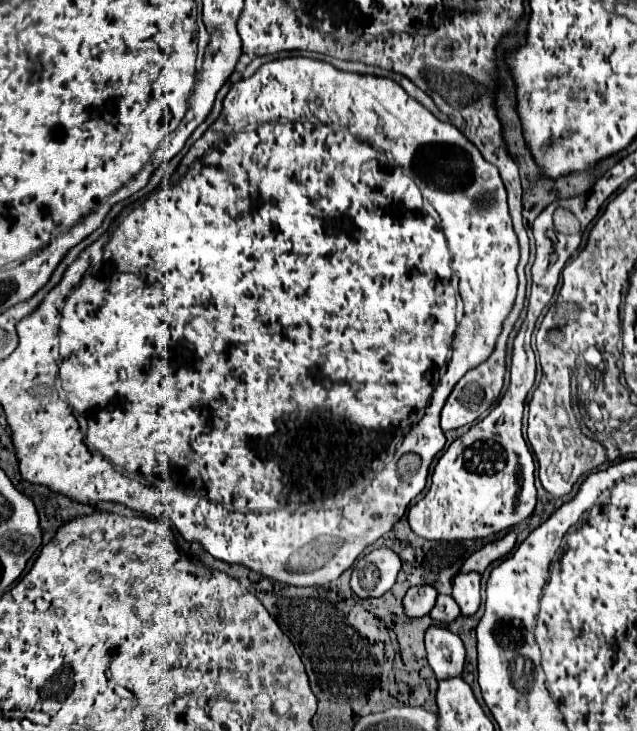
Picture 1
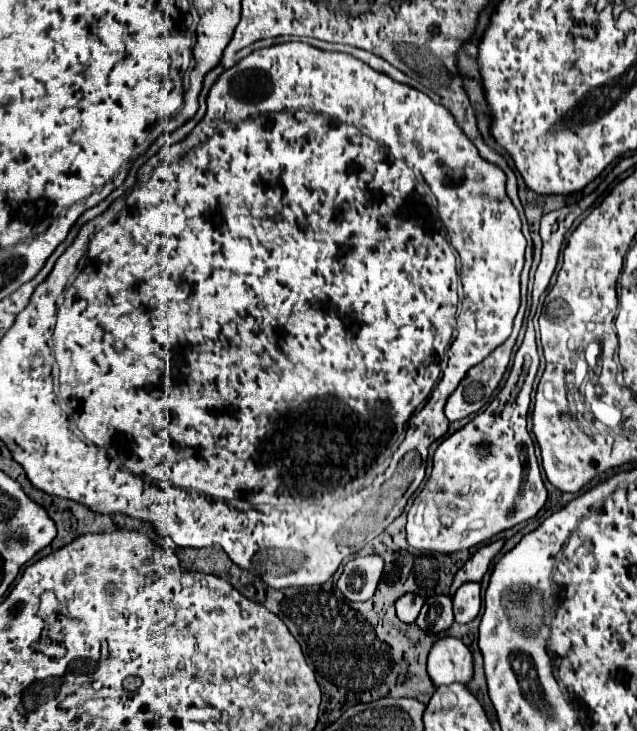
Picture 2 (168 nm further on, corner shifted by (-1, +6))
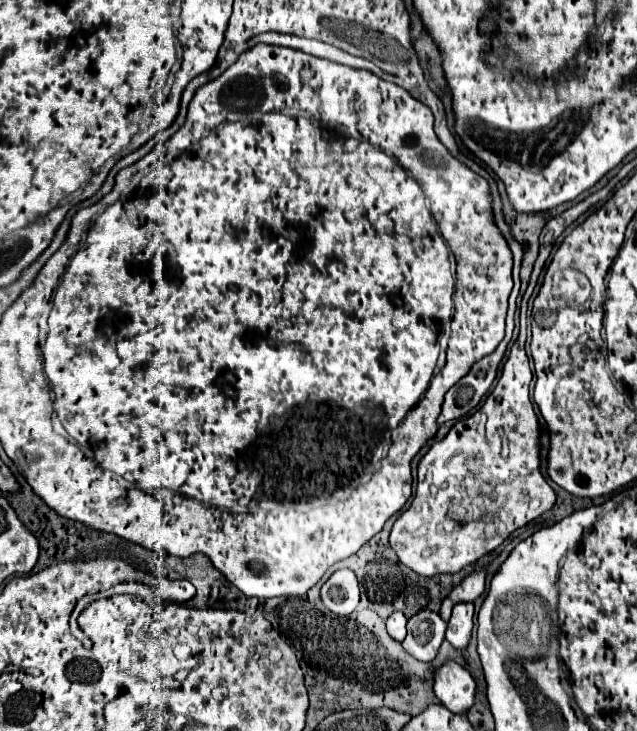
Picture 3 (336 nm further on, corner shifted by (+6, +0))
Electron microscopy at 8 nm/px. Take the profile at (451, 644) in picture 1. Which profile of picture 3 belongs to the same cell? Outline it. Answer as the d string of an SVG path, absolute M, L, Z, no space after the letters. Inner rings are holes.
M446 662L436 670L434 692L454 714L466 714L476 702L476 682L470 672L456 662Z

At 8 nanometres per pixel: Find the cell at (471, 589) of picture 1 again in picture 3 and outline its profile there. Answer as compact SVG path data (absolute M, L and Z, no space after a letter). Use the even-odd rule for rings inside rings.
M456 604L452 618L448 622L448 630L446 630L446 640L458 648L458 650L466 650L470 644L470 636L472 636L472 616L474 616L474 604Z

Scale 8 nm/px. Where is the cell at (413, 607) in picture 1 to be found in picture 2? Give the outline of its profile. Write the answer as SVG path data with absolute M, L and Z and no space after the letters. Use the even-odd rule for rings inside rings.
M403 594L397 602L395 602L395 608L397 608L397 616L399 620L403 622L415 622L421 606L423 606L425 598L421 594Z

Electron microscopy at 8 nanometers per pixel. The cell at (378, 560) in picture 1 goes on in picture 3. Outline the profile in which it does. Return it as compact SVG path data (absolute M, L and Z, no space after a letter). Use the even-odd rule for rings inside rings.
M336 570L320 588L324 606L336 616L348 616L360 602L360 584L352 570Z

